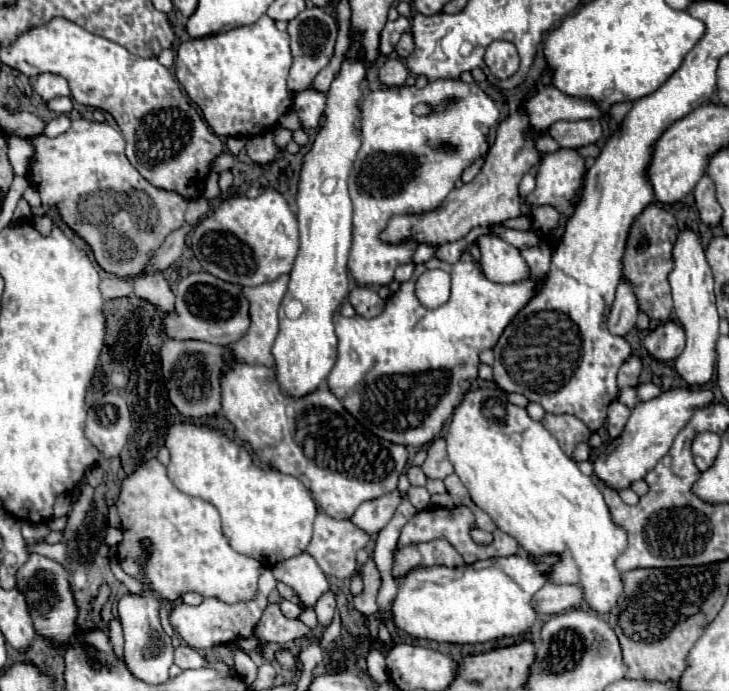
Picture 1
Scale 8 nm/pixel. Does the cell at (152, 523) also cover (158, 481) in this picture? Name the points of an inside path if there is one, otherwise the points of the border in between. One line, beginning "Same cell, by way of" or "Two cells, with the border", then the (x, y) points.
Same cell, by way of (156, 502)

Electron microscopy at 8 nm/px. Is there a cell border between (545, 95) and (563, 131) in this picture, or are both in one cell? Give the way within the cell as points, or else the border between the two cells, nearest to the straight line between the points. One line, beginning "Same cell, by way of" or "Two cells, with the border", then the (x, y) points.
Two cells, with the border (561, 148), (560, 144), (550, 136), (549, 131), (552, 124), (562, 120), (600, 119)

